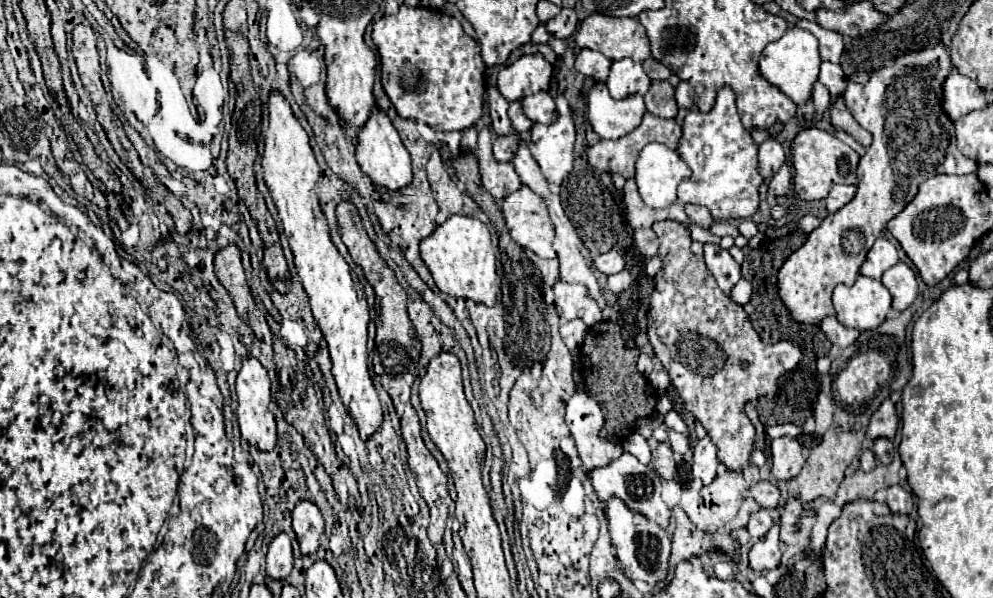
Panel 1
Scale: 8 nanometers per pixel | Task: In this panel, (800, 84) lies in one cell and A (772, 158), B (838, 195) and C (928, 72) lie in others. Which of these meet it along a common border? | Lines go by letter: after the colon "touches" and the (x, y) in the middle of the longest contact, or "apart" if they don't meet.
A: apart
B: apart
C: apart

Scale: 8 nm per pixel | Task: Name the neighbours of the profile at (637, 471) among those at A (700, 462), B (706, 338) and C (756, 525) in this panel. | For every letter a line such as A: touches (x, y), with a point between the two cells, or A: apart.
A: apart
B: apart
C: apart

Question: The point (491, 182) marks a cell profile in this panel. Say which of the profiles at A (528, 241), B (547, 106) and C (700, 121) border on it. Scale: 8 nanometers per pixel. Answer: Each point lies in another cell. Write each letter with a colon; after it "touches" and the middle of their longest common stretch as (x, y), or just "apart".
A: touches (510, 192)
B: apart
C: apart

